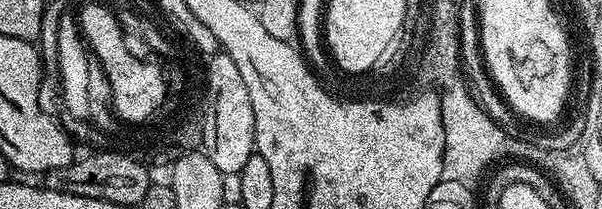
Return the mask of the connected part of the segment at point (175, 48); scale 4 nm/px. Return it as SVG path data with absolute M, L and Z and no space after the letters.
M187 27L175 33L165 47L166 56L157 61L159 83L163 83L163 95L159 95L159 103L151 107L151 112L143 115L143 119L127 119L127 115L119 112L119 103L115 103L115 90L111 89L107 109L115 127L107 130L105 135L118 140L123 145L122 150L136 162L149 165L167 165L183 154L198 150L202 146L209 111L207 62L216 53L202 48L194 35L187 31Z

